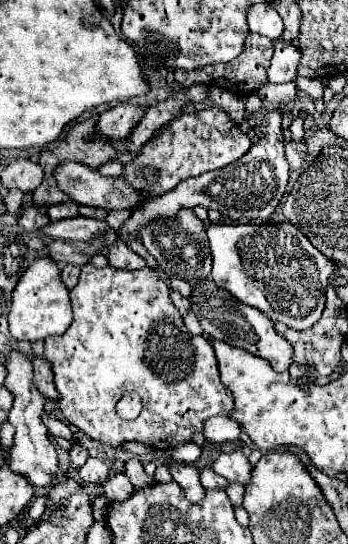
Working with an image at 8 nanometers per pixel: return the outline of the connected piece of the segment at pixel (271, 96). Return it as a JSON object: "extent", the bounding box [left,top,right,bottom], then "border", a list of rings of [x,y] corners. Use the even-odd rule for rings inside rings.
{"extent":[255,83,299,105],"border":[[[265,83],[263,87],[259,87],[255,91],[255,95],[261,95],[267,103],[275,103],[275,105],[289,105],[295,103],[299,99],[299,87],[295,83],[283,83],[283,85],[273,85],[273,83]]]}

